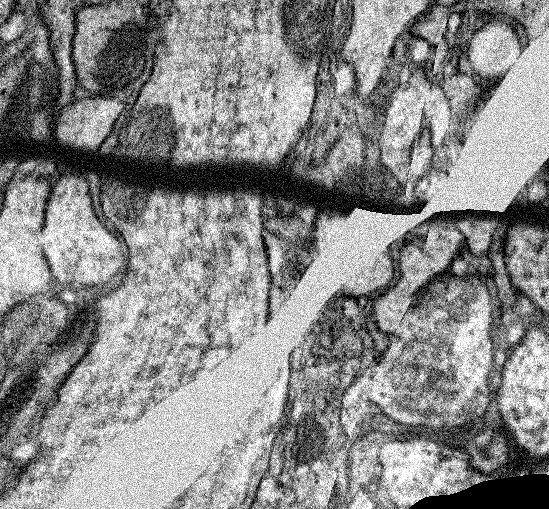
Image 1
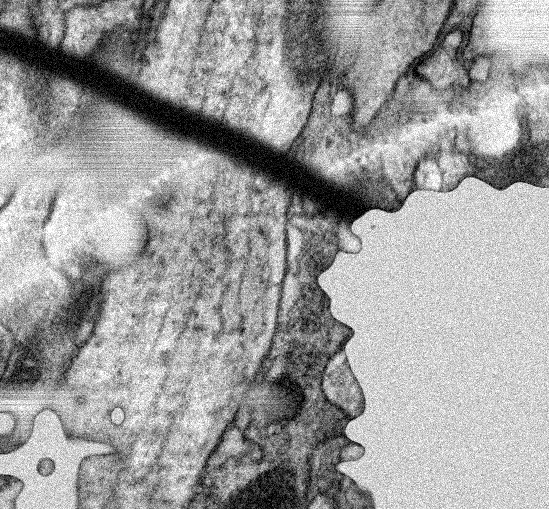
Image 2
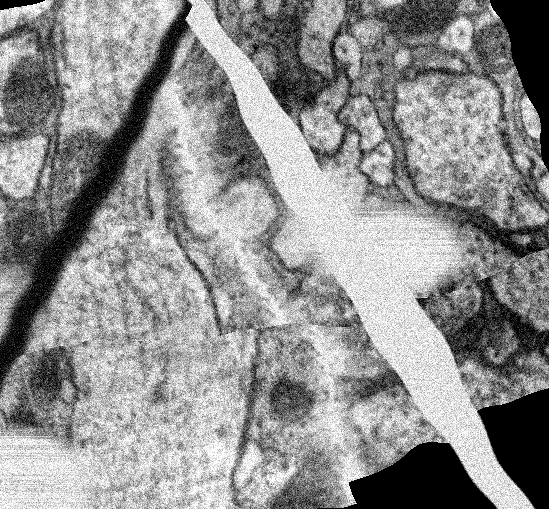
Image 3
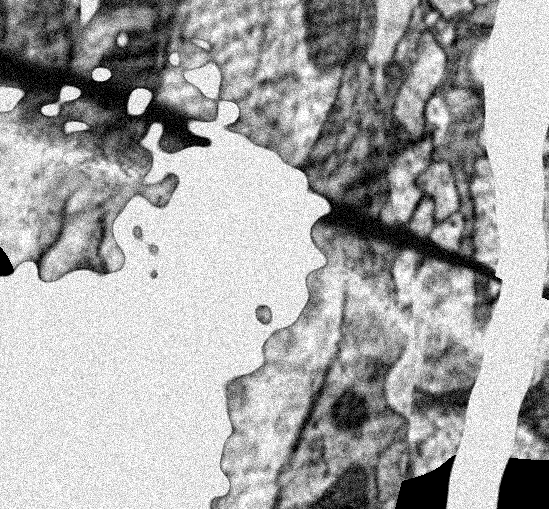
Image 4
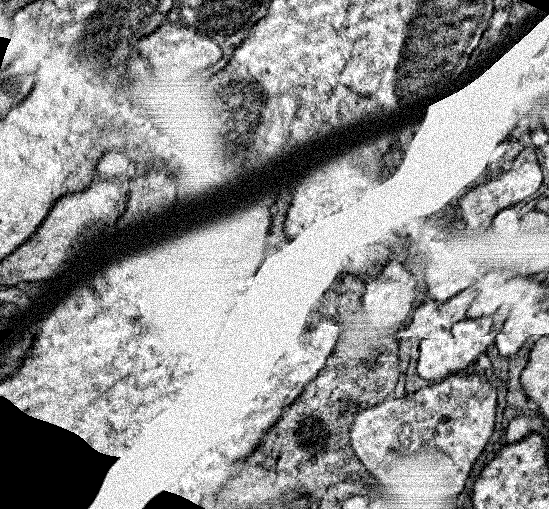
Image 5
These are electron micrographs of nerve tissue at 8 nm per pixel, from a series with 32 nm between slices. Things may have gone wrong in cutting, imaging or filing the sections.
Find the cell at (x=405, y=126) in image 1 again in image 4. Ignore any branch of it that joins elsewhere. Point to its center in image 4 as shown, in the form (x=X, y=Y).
(x=431, y=64)

